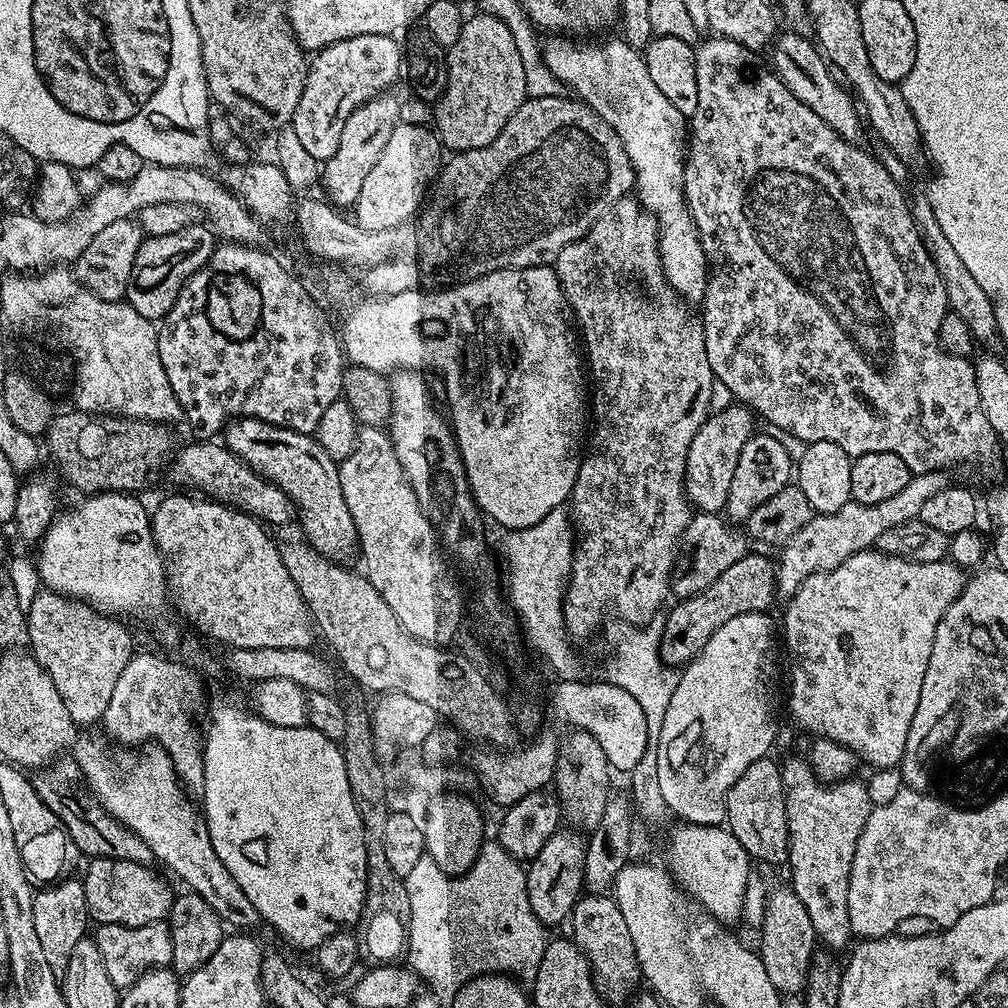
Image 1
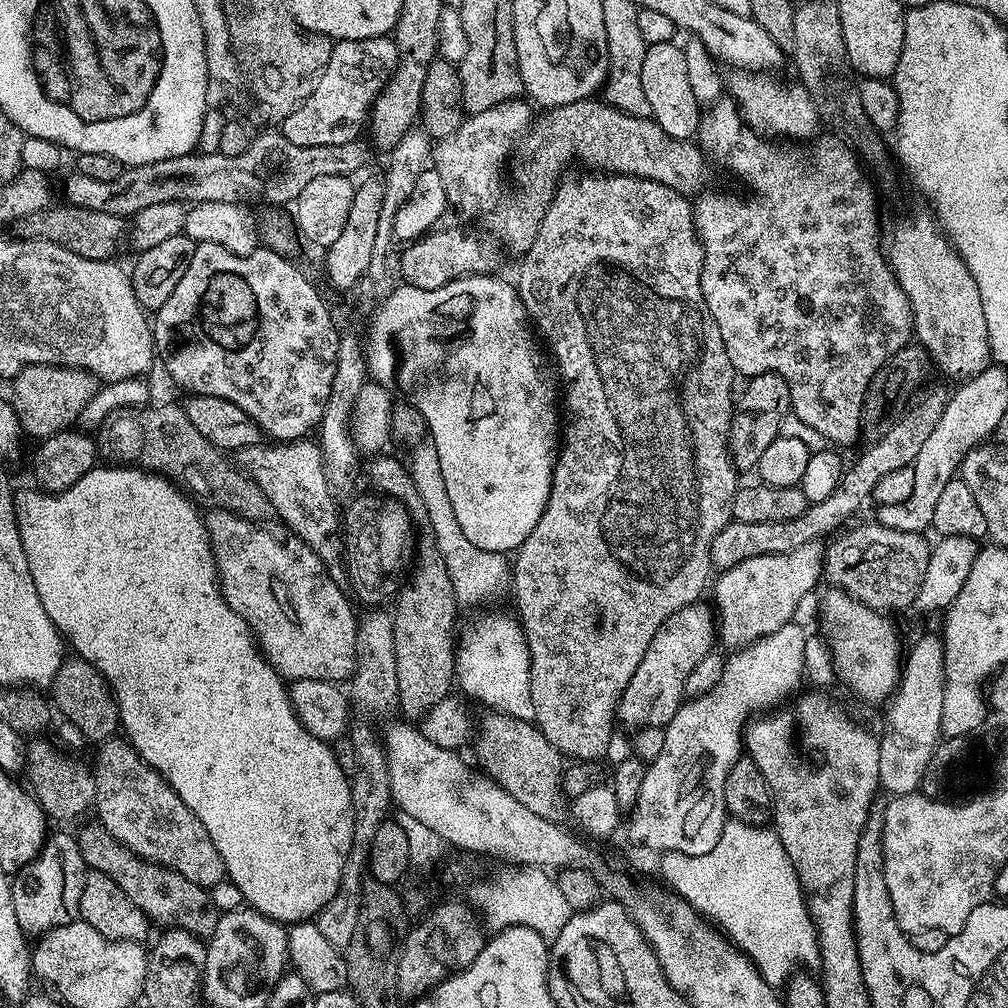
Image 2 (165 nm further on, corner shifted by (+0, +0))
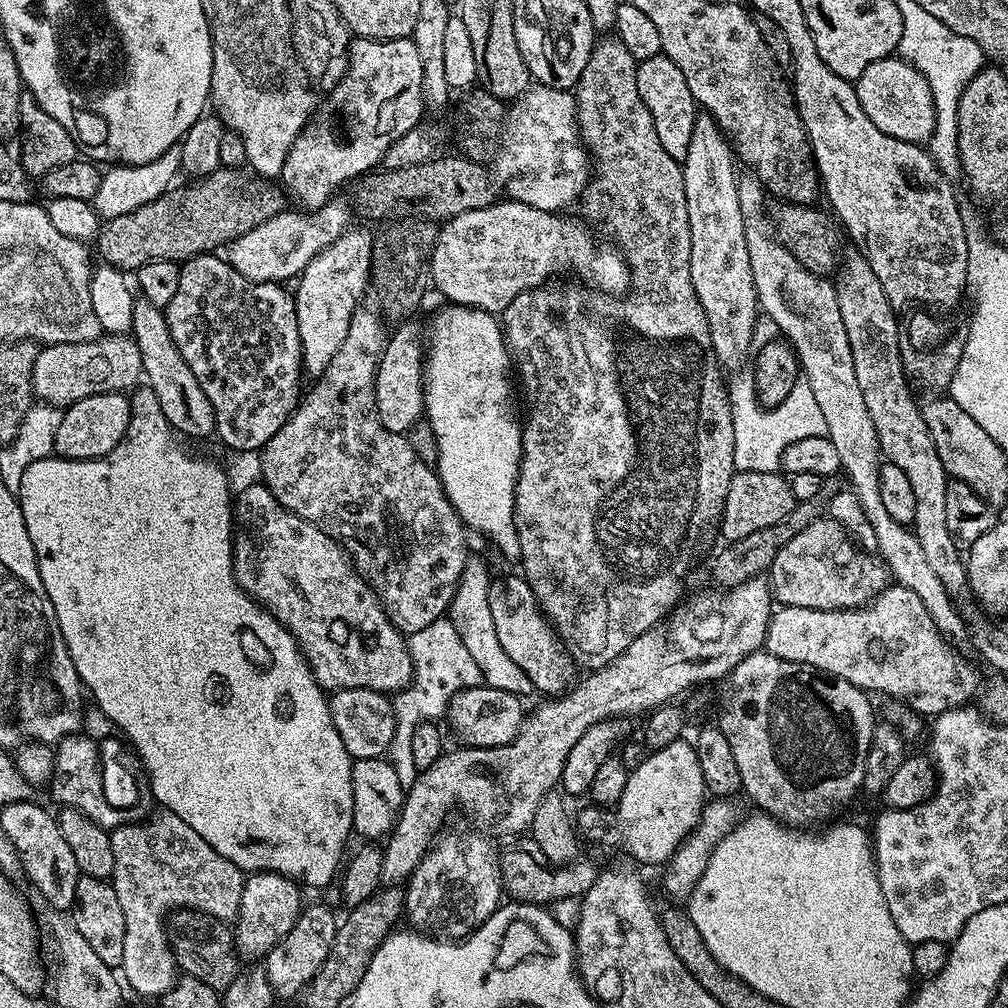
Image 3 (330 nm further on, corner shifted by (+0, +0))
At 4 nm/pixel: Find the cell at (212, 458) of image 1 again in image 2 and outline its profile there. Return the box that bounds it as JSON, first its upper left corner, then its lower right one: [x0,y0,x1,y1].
[234,438,346,585]

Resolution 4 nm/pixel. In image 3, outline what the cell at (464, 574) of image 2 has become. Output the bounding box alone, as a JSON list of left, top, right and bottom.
[448,559,533,696]

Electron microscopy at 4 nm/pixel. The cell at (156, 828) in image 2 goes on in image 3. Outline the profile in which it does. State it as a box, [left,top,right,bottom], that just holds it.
[110,810,246,998]

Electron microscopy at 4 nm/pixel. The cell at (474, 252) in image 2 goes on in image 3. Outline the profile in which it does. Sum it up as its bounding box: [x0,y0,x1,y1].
[431,198,630,314]

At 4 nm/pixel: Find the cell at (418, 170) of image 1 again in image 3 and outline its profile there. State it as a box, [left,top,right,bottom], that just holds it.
[294,226,372,378]

